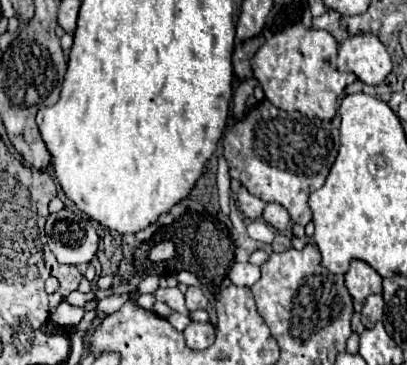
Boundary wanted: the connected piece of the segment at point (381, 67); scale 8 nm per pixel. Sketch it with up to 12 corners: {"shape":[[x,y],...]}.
{"shape":[[375,35],[339,45],[337,69],[379,85],[391,57]]}

